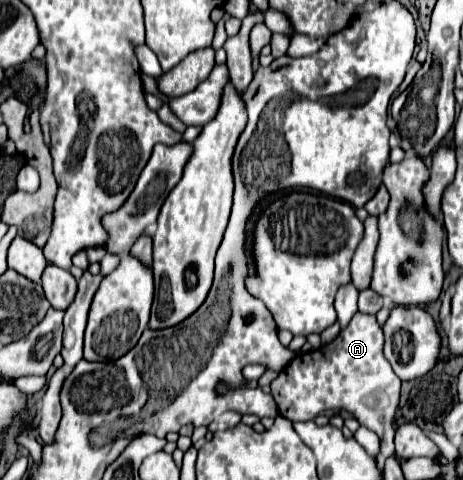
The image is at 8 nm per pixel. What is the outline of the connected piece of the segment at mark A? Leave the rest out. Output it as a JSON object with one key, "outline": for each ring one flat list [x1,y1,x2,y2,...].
{"outline":[[357,312,333,342,297,354,271,382,271,396,279,406,279,414,287,420,299,422,315,420,315,416,325,410,347,410,379,436,383,458,393,456,395,460,405,462,395,454,393,427,399,407,401,380,395,376,391,364,381,356,381,342,383,332,375,316]]}

